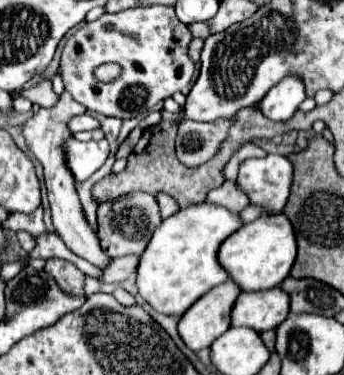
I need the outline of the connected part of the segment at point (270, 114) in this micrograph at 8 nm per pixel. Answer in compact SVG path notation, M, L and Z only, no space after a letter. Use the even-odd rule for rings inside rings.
M285 77L281 85L275 85L259 103L261 113L271 121L287 121L305 99L305 87L295 77ZM287 83L287 85L283 85Z

